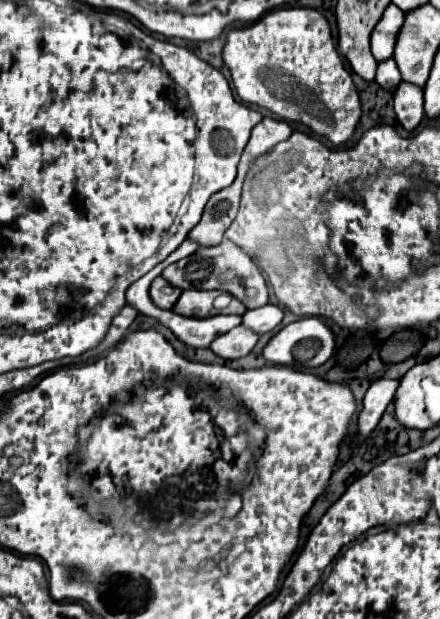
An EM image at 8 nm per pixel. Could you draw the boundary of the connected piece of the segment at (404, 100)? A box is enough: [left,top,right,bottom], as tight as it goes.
[394,83,424,131]

